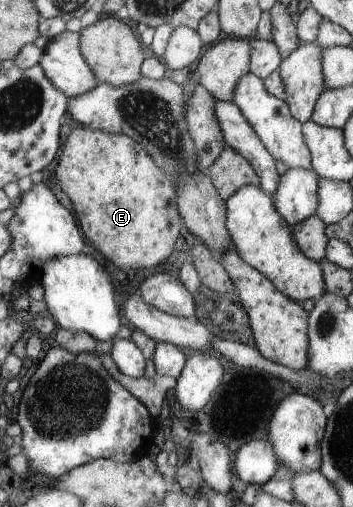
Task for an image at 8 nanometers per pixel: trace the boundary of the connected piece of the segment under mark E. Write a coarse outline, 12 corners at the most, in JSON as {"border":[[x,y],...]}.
{"border":[[73,127],[56,179],[84,239],[154,269],[182,229],[167,173],[122,134]]}

